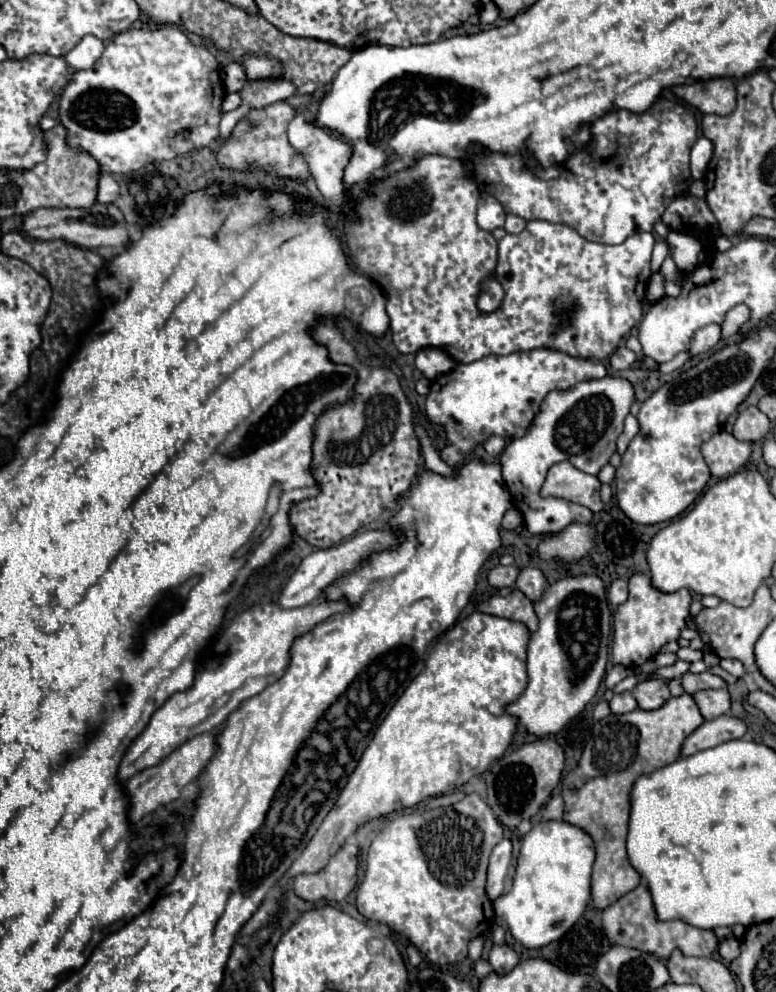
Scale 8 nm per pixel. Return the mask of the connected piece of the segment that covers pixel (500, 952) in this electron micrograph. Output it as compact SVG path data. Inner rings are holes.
M502 944L502 946L492 946L488 962L490 962L494 974L504 976L506 972L510 972L510 968L514 968L520 962L520 958L518 958L518 954L510 946Z

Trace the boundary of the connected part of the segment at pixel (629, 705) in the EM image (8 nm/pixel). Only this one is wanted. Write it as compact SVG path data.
M630 692L614 694L614 698L610 700L610 710L614 714L626 714L626 712L632 712L634 708L638 708L638 704Z

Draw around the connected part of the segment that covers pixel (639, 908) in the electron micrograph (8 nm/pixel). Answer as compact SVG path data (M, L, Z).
M640 884L638 888L622 896L618 902L608 906L602 912L602 926L610 944L622 944L628 948L636 948L640 952L650 952L658 956L658 960L662 962L666 962L676 948L684 956L710 956L718 948L718 938L714 936L712 930L700 930L682 920L670 920L670 922L656 920L654 904L644 884Z

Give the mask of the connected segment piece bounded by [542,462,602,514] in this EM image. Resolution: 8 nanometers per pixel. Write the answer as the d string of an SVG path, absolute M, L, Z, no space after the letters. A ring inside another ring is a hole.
M558 462L548 470L546 482L542 486L542 496L558 496L578 502L590 508L594 514L602 510L600 480L576 470L568 462Z

